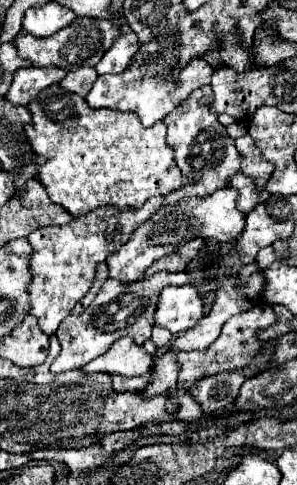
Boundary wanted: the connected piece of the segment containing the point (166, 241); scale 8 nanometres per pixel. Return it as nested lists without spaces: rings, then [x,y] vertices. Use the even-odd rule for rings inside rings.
[[[221,188],[207,198],[185,198],[175,204],[163,206],[155,212],[153,218],[143,222],[129,238],[127,244],[121,246],[121,250],[113,252],[107,258],[109,266],[109,278],[123,280],[123,282],[135,282],[145,276],[145,270],[157,260],[171,252],[175,252],[183,242],[191,238],[213,238],[217,242],[233,242],[243,232],[245,226],[245,214],[237,210],[237,194],[231,188]]]

